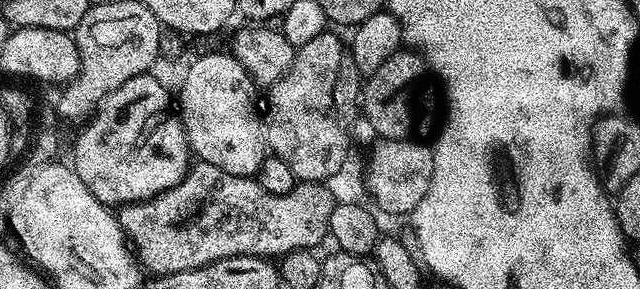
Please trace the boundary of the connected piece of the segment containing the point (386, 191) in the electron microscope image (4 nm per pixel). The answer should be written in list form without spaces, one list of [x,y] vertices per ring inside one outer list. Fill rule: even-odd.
[[[402,138],[401,140],[379,140],[374,143],[375,152],[371,165],[369,162],[365,168],[366,189],[369,191],[370,197],[375,197],[376,204],[387,214],[410,215],[411,211],[417,208],[417,204],[421,204],[425,192],[431,190],[435,168],[435,151],[428,143],[426,146],[425,143],[419,141]]]

